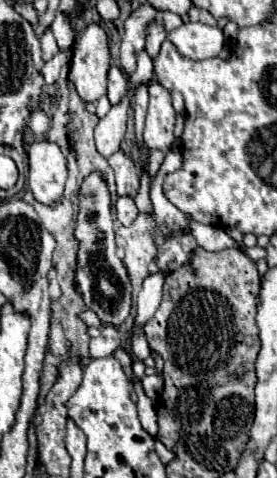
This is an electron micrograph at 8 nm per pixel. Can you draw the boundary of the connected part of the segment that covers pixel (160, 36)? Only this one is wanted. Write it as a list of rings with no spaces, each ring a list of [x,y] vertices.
[[[159,19],[147,29],[147,45],[145,45],[145,51],[149,53],[151,59],[155,59],[155,55],[159,55],[159,47],[161,43],[165,41],[165,29],[163,25],[159,23]]]

